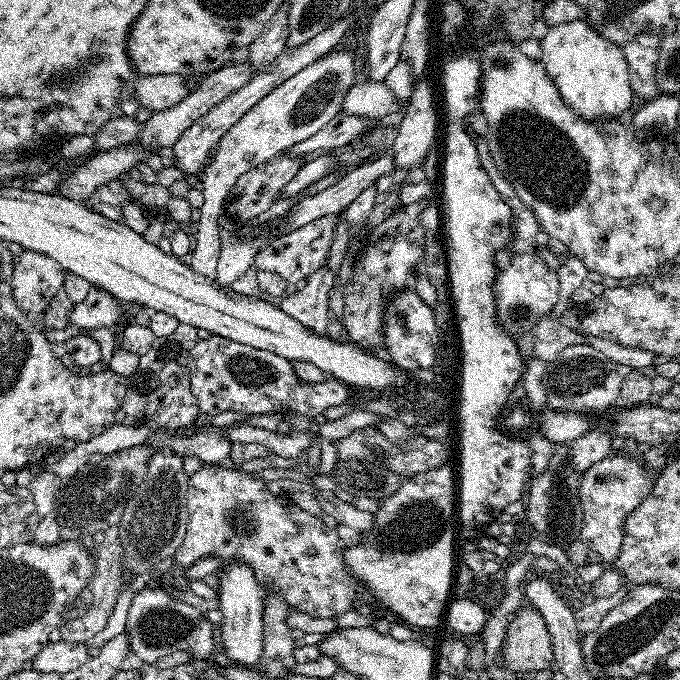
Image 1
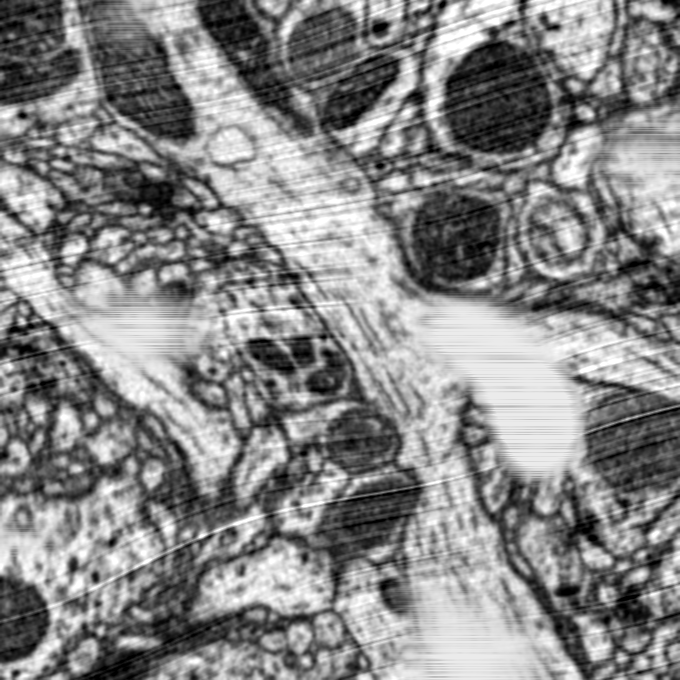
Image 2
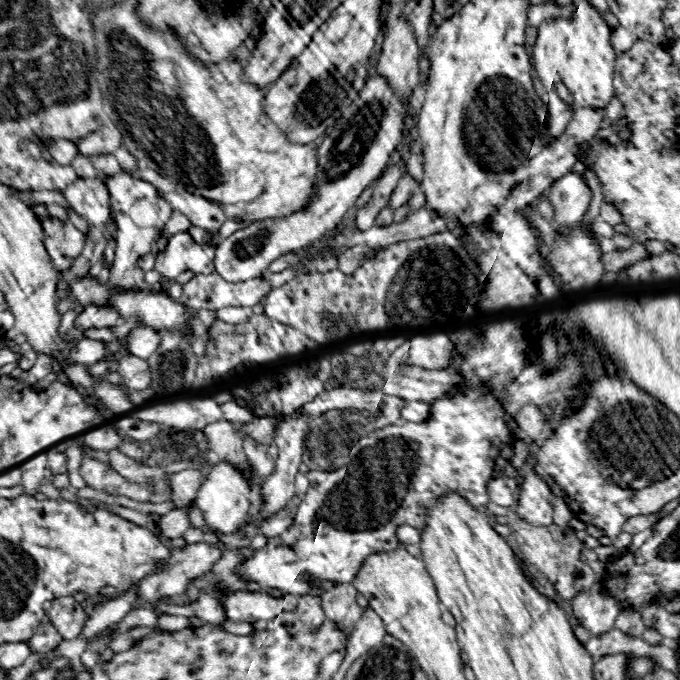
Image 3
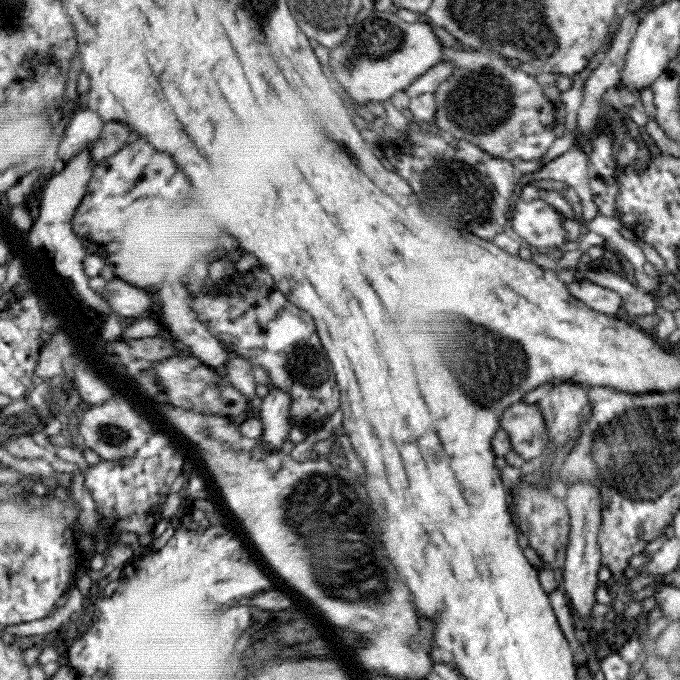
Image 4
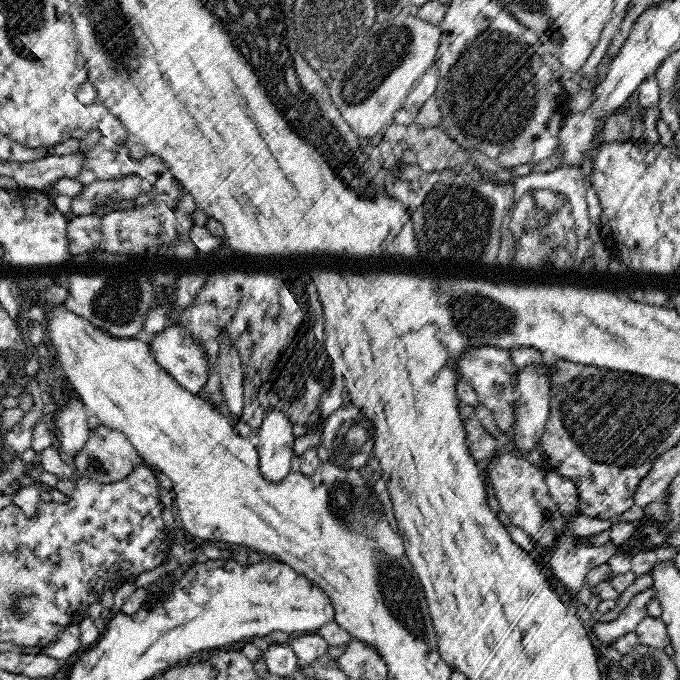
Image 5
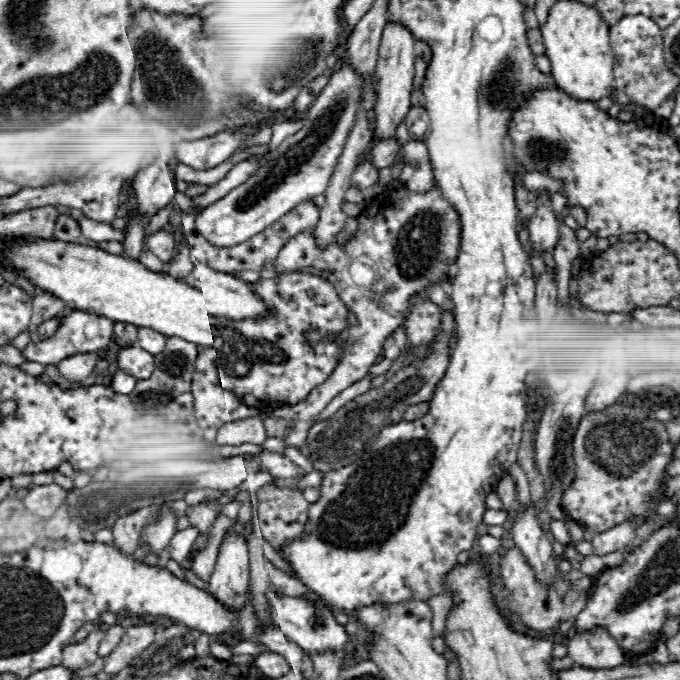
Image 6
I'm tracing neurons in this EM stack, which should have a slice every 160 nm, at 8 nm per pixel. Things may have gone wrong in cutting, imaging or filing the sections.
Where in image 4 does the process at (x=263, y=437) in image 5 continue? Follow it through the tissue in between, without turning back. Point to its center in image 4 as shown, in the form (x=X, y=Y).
(x=275, y=408)

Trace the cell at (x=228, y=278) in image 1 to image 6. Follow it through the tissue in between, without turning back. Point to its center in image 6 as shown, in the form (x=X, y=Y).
(x=300, y=168)

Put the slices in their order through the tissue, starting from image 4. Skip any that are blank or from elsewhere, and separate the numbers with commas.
4, 5, 2, 3, 6, 1

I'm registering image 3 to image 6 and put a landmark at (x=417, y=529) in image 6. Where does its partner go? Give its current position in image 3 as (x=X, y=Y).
(x=418, y=512)

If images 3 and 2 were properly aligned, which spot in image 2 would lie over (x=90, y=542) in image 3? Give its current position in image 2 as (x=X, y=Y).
(x=114, y=570)

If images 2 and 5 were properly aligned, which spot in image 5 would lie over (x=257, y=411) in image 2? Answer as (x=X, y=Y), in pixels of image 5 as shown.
(x=260, y=446)

